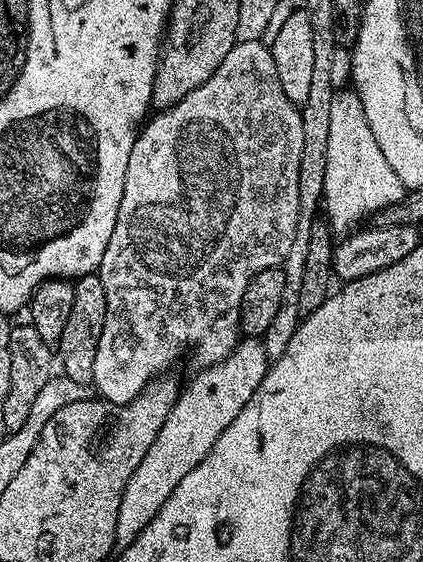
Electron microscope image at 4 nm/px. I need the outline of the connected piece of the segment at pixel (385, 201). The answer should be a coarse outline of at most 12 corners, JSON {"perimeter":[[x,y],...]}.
{"perimeter":[[354,89],[329,113],[323,206],[343,226],[343,194],[371,194],[372,211],[400,202],[397,172]]}

